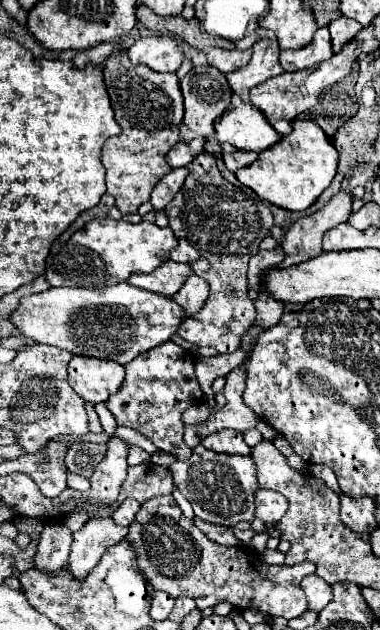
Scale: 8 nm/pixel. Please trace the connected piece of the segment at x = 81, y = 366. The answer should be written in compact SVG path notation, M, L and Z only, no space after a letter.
M73 356L69 362L69 384L93 404L105 402L115 394L125 378L125 368L113 360L95 360L91 356Z

